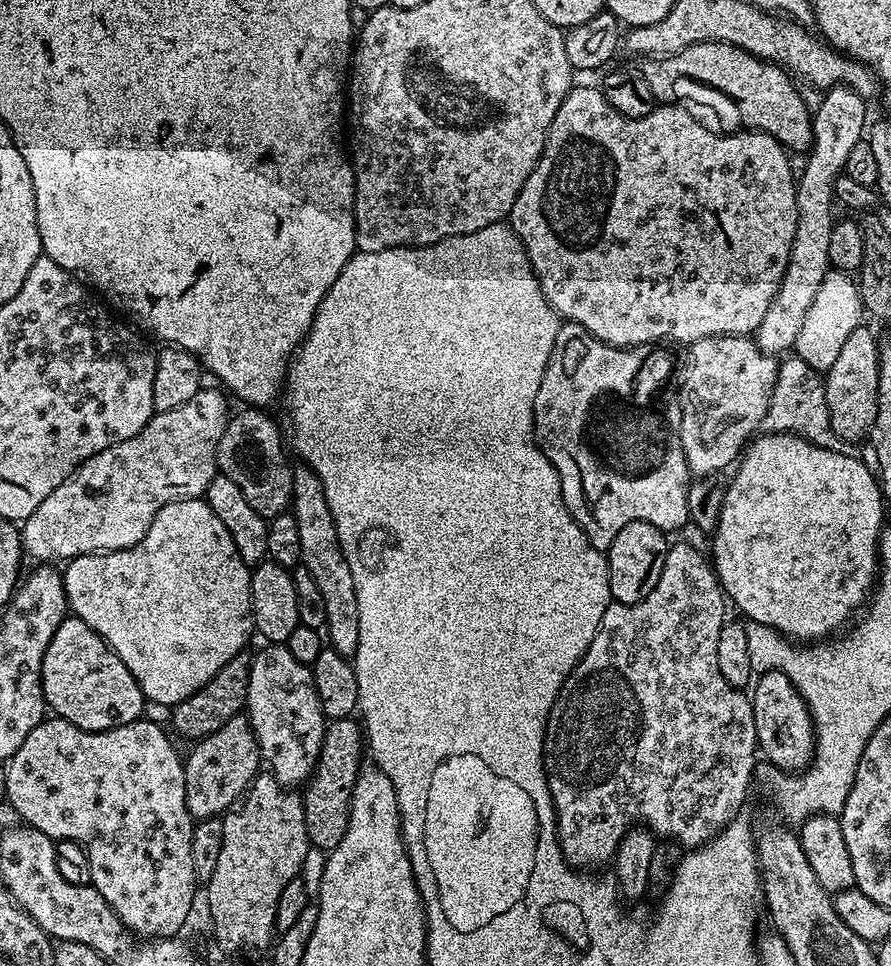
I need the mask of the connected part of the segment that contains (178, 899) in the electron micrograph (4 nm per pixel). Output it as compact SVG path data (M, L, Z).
M45 718L40 721L38 726L34 726L34 730L30 730L30 734L26 734L26 742L22 742L22 746L18 746L18 750L11 760L7 761L3 771L6 774L6 803L14 809L17 817L27 827L37 828L39 832L46 834L54 842L73 840L74 843L81 844L88 851L88 872L92 875L90 877L92 887L98 890L98 894L102 894L102 898L106 898L106 902L114 910L114 914L118 914L118 918L133 937L151 942L166 940L179 933L176 931L187 922L188 915L192 912L192 899L196 896L198 881L194 874L194 858L190 858L194 821L186 806L184 761L181 753L176 753L176 748L172 745L173 737L171 735L168 737L154 721L148 719L141 718L126 726L118 726L101 732L87 732L65 720Z

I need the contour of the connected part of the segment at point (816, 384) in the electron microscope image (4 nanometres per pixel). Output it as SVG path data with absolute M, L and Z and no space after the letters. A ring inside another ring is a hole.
M797 356L786 359L788 360L783 359L777 367L775 388L771 394L767 414L764 415L763 429L767 432L794 432L812 444L841 451L844 442L838 439L830 426L823 375Z

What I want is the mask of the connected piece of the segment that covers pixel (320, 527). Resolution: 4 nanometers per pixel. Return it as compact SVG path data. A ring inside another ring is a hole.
M307 466L299 467L292 468L290 511L298 522L298 535L302 541L300 564L310 570L310 575L314 577L314 583L322 594L322 602L326 602L324 628L327 643L336 652L352 658L358 650L358 594L354 590L354 574L350 574L346 554L342 554L338 530L334 526L334 514L330 514L330 505L326 502L320 477Z

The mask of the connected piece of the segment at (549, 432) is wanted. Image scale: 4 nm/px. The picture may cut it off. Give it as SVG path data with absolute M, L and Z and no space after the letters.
M571 322L561 323L558 334L554 338L554 350L548 359L548 369L546 374L542 374L542 386L538 386L538 394L534 398L532 413L536 423L536 443L546 454L546 458L554 466L554 470L560 479L562 486L562 498L570 510L572 517L578 522L580 529L586 534L586 538L593 544L599 552L607 553L610 542L618 538L618 530L630 522L650 522L650 526L658 526L665 534L673 534L679 530L683 524L689 523L688 507L686 498L688 497L688 486L690 483L690 473L684 458L684 447L680 444L680 437L668 425L668 411L674 408L674 388L668 385L668 379L673 379L672 356L667 352L667 347L653 346L650 344L637 344L634 348L612 348L606 342L594 338L582 326Z

